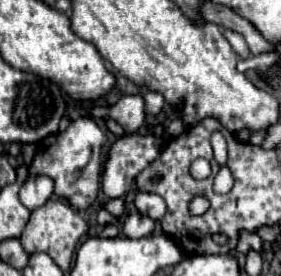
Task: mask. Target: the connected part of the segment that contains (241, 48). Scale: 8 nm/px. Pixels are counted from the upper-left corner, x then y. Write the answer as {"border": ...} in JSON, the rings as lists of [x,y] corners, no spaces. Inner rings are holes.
{"border":[[[223,28],[221,32],[223,32],[223,36],[229,40],[231,48],[233,48],[237,54],[241,54],[243,58],[247,58],[249,50],[247,50],[247,44],[243,42],[243,34],[235,34],[235,30],[227,30],[227,28]]]}

